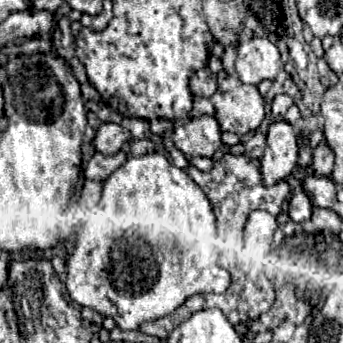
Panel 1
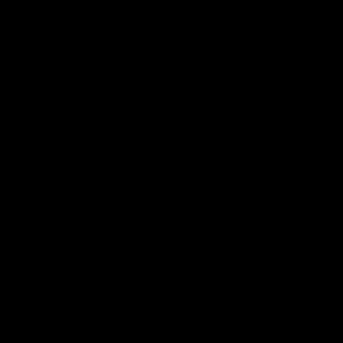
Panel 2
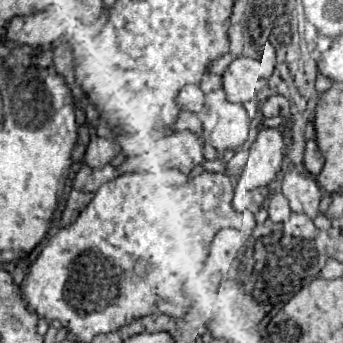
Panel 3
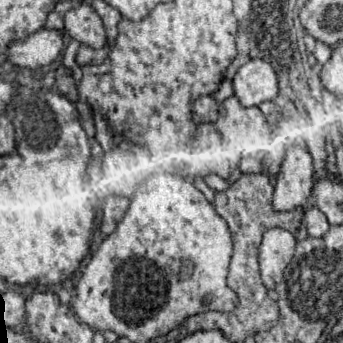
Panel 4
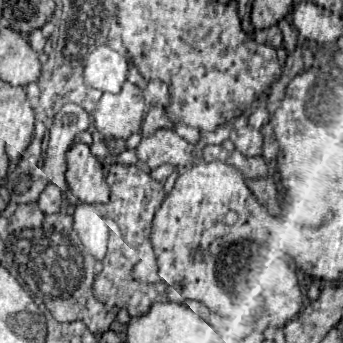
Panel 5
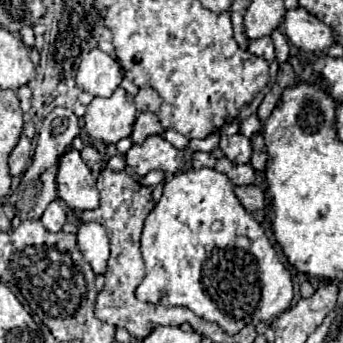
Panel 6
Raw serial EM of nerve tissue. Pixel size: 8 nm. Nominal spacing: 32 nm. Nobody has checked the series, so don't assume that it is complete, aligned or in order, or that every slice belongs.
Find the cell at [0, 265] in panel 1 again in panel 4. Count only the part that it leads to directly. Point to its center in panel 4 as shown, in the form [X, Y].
[10, 307]

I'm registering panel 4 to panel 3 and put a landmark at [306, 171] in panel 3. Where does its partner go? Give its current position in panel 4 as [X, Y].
[339, 183]

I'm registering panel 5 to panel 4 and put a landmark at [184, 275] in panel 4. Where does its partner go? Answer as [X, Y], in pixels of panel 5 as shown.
[199, 260]

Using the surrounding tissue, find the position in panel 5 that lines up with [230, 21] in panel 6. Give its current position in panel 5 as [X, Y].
[237, 14]

